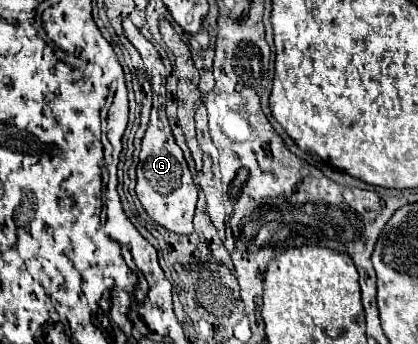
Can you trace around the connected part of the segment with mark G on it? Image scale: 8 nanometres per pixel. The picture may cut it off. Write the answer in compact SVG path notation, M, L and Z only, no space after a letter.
M128 18L122 20L122 28L124 28L126 38L132 42L132 46L140 52L140 56L144 60L144 68L146 68L146 74L150 78L152 96L154 96L152 98L150 122L148 122L148 130L142 138L140 162L138 162L138 168L136 168L136 194L138 194L140 204L148 212L148 216L152 220L156 220L160 226L164 226L166 230L170 230L174 234L190 234L194 230L192 228L192 218L194 218L194 208L196 208L196 200L198 200L198 190L196 190L196 184L192 182L192 174L186 166L182 150L174 142L172 130L168 126L166 88L164 88L166 70L164 70L162 58L160 58L158 50L154 48L154 44L148 42Z

